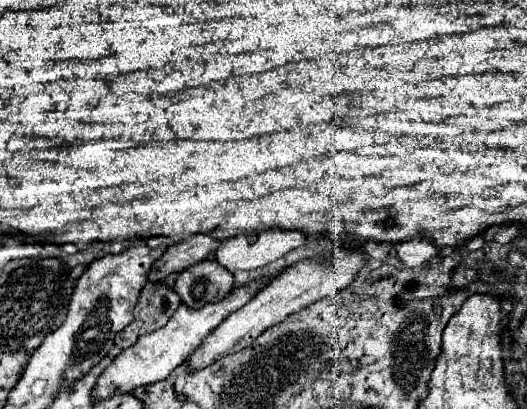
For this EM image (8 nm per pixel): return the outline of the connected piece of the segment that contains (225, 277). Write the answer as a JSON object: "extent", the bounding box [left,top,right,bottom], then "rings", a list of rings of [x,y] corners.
{"extent":[174,259,232,309],"rings":[[[210,259],[186,267],[178,273],[178,279],[174,283],[174,289],[180,295],[182,303],[186,303],[190,309],[200,309],[206,303],[222,299],[230,293],[232,287],[232,273]]]}

